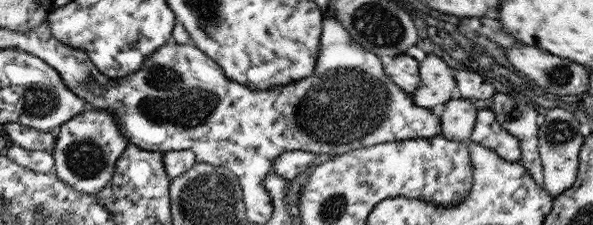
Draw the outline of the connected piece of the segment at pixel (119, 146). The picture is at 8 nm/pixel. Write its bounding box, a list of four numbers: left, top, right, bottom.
[52,108,129,193]

